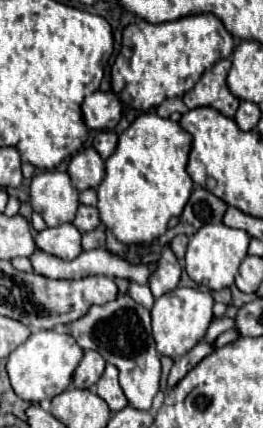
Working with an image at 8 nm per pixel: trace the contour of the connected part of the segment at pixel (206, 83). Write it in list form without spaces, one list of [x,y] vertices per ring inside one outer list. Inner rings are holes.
[[[219,60],[213,68],[209,68],[199,82],[183,96],[183,102],[189,110],[193,108],[201,108],[201,106],[209,106],[219,110],[223,116],[233,118],[237,106],[239,106],[239,98],[235,98],[229,88],[227,88],[227,72],[231,68],[231,60]]]

